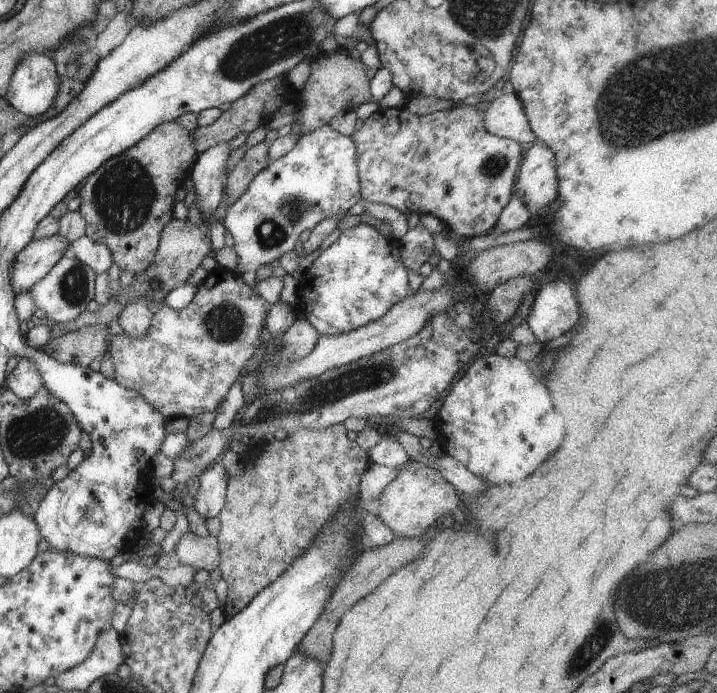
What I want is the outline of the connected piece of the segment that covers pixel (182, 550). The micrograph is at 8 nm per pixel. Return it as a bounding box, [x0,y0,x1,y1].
[173,531,220,573]

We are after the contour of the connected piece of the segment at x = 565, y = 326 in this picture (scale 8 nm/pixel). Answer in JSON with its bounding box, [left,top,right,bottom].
[528,280,578,344]

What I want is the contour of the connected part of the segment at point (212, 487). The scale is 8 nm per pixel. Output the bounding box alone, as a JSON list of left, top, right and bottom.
[192,462,228,518]

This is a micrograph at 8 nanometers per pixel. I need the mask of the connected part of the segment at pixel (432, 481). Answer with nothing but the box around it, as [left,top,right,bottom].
[374,461,460,537]

